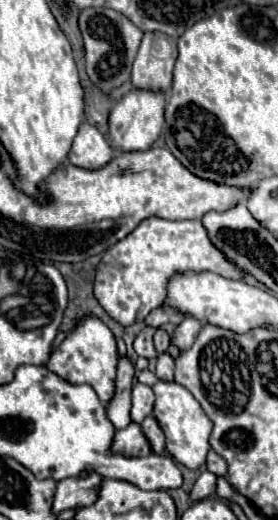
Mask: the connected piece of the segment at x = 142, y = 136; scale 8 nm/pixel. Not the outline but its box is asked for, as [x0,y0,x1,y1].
[109,89,165,151]

